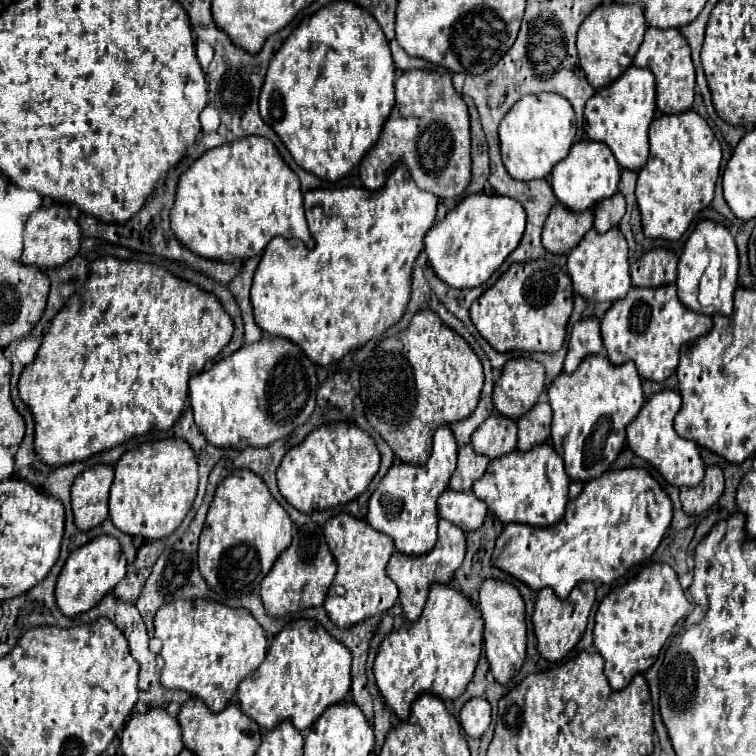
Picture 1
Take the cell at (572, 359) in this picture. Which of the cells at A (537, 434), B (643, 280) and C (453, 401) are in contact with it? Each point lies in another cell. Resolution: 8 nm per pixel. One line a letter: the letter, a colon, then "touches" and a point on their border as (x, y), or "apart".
A: apart
B: apart
C: apart

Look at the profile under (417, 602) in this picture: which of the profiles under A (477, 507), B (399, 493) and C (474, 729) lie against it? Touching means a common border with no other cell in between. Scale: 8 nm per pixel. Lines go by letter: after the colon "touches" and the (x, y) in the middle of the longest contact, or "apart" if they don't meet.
A: touches (453, 524)
B: touches (425, 552)
C: apart

